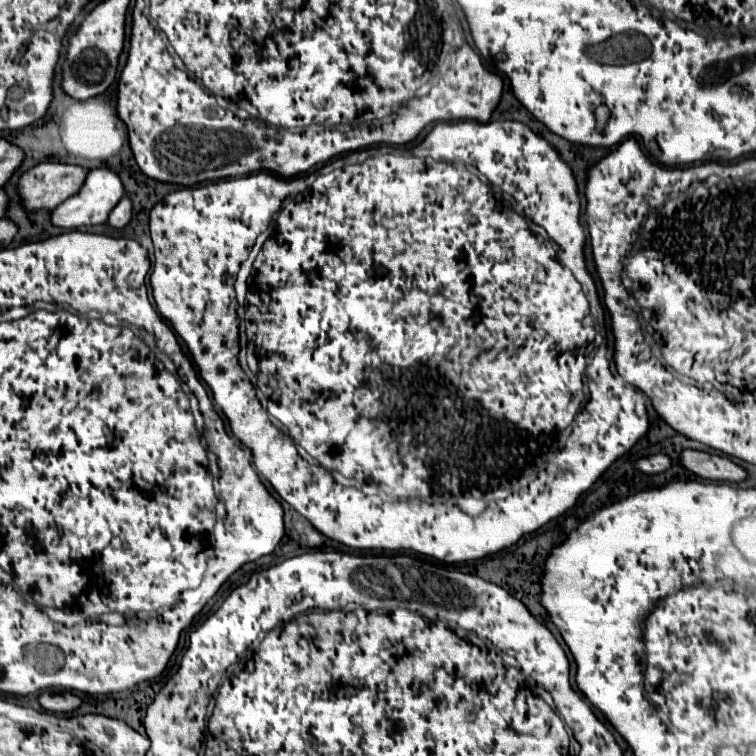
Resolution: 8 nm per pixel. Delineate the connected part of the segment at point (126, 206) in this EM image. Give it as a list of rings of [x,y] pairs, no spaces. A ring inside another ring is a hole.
[[[123,196],[123,200],[119,200],[117,206],[111,210],[107,224],[113,226],[113,228],[123,228],[125,224],[129,224],[129,220],[131,220],[131,212],[133,212],[133,208],[131,208],[131,200],[129,200],[127,196]]]

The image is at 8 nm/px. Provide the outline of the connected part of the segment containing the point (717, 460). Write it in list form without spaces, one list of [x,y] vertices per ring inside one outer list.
[[[683,450],[679,454],[679,464],[685,470],[705,480],[741,482],[745,478],[745,470],[733,464],[729,458],[721,458],[721,456],[699,452],[699,450]]]

